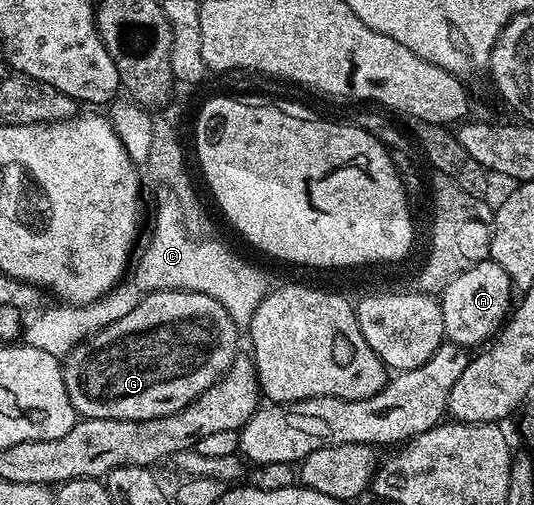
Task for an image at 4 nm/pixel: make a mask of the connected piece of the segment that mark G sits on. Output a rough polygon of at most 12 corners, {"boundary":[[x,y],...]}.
{"boundary":[[154,289],[68,354],[81,418],[187,408],[229,371],[219,300]]}

